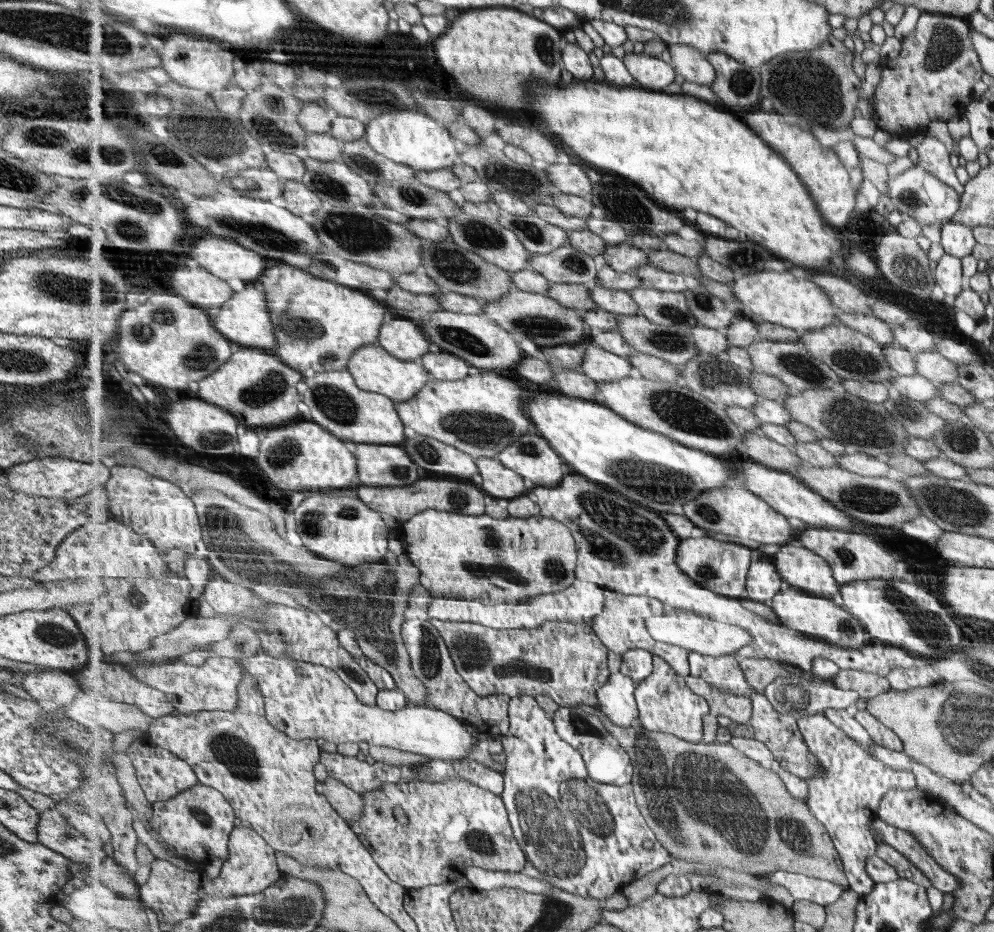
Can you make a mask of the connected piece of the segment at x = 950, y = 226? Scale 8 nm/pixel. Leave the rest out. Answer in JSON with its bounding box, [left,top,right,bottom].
[940,222,976,259]

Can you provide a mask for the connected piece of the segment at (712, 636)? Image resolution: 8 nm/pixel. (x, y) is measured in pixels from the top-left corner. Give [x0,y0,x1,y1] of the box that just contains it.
[646,609,754,656]

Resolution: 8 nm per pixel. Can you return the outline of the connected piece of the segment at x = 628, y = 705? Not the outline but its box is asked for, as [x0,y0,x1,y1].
[598,673,640,728]

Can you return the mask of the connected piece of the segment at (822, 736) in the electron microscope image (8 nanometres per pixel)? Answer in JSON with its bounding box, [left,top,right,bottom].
[798,713,919,896]

